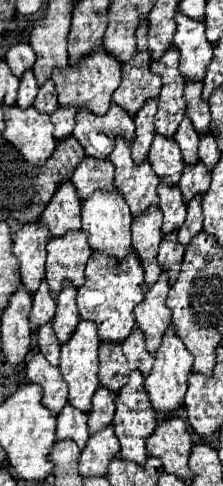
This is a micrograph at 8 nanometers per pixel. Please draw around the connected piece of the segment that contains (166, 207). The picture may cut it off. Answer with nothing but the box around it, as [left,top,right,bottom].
[159,182,185,234]

